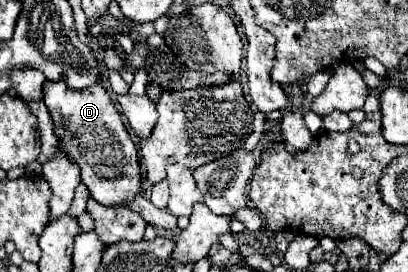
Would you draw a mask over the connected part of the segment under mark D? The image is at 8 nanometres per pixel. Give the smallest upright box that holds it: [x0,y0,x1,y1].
[42,80,140,206]

